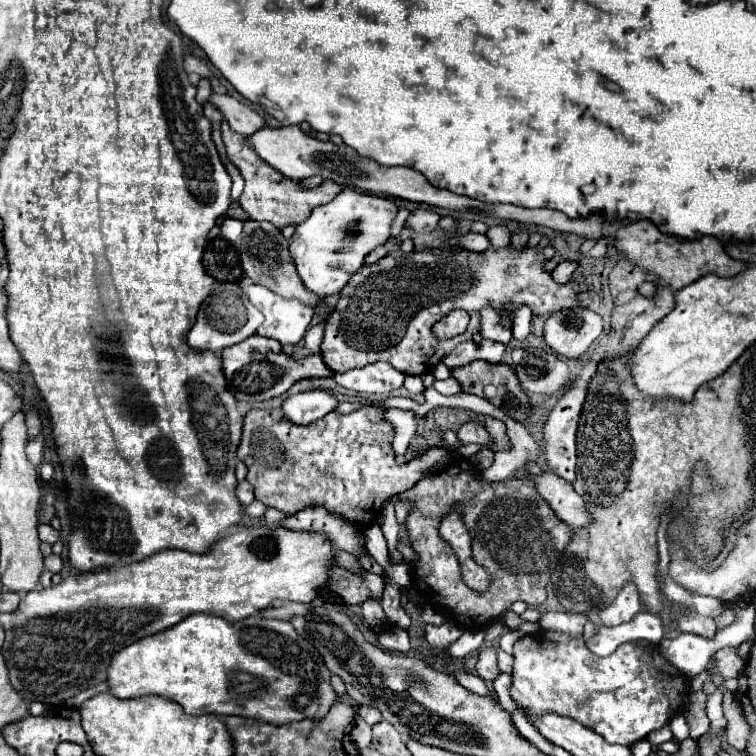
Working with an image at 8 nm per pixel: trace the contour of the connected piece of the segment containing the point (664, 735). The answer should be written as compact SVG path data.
M663 726L661 730L655 730L655 732L651 732L651 734L647 736L647 740L649 740L651 744L655 744L655 746L659 746L661 742L667 742L667 740L673 740L673 734L671 734L671 728L669 728L669 726Z

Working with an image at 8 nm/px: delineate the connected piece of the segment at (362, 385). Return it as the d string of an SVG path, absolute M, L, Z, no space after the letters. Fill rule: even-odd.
M375 362L367 368L335 374L333 378L339 386L365 394L387 394L391 390L401 388L405 380L405 376L387 362Z

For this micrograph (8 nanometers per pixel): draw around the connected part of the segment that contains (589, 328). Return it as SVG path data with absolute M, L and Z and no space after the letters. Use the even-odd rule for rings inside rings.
M575 306L553 312L547 318L543 340L553 352L565 358L579 358L599 338L601 330L603 322L599 314Z

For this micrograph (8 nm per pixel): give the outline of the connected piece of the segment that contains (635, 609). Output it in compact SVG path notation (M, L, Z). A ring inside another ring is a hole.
M625 584L615 602L611 602L607 608L599 612L603 626L619 626L625 622L631 622L641 612L641 602L637 588L633 584Z

